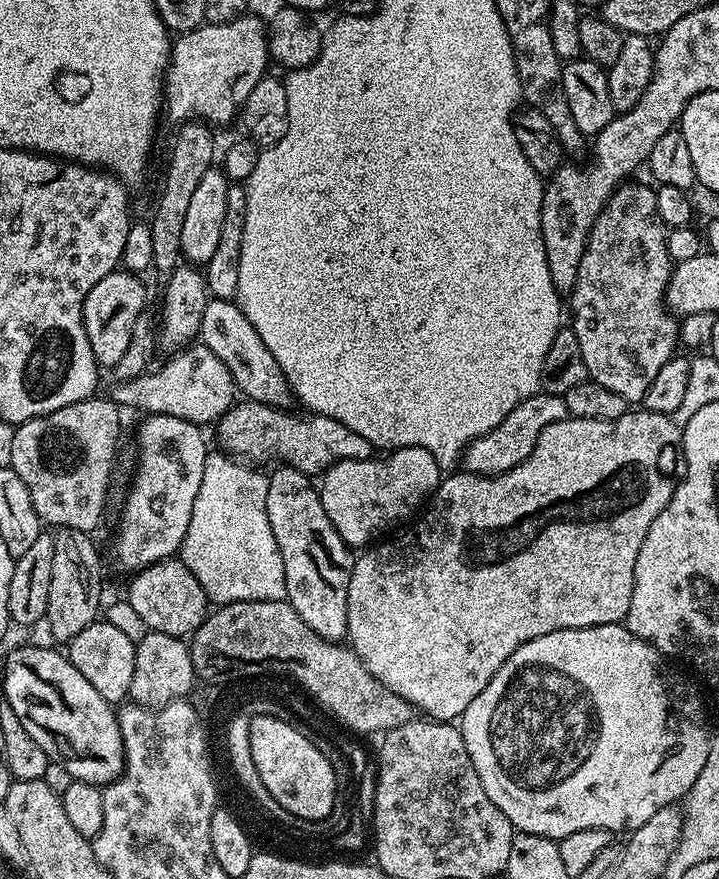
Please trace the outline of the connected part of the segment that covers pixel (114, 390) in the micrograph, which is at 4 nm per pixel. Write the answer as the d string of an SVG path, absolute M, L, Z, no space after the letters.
M199 342L167 357L160 369L149 371L137 380L114 380L106 392L117 407L144 411L154 416L173 416L191 424L211 425L225 416L237 399L236 384L230 370L206 345Z

